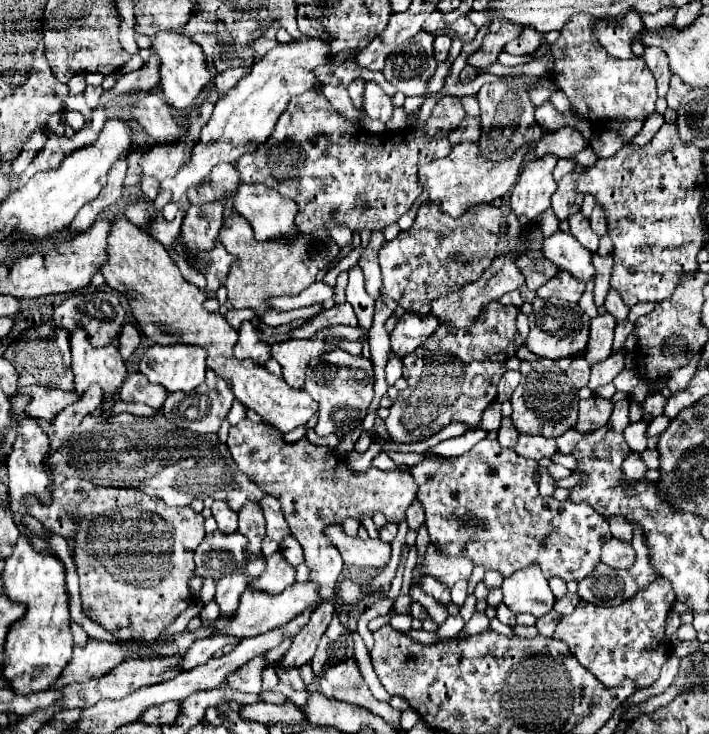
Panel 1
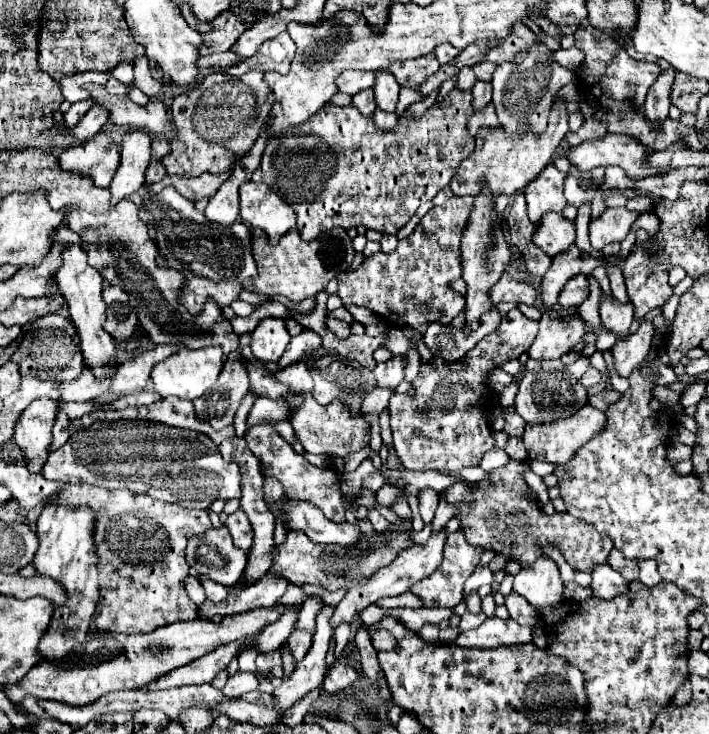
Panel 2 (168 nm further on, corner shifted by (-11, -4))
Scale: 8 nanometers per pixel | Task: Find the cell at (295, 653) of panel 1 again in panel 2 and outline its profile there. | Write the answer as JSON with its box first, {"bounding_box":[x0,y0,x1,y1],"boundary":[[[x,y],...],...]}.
{"bounding_box":[331,529,447,627],"boundary":[[[441,529],[439,533],[433,533],[425,545],[413,545],[413,547],[409,547],[407,551],[403,551],[391,565],[379,569],[365,585],[359,585],[359,583],[357,583],[357,585],[349,587],[347,593],[345,593],[345,599],[337,605],[337,609],[335,609],[333,617],[331,617],[333,627],[337,627],[337,625],[343,623],[343,621],[347,621],[347,623],[353,621],[361,609],[365,609],[367,605],[375,603],[377,599],[381,599],[381,597],[391,597],[391,595],[401,595],[401,593],[409,591],[409,587],[411,587],[413,583],[417,583],[419,579],[425,579],[427,575],[431,575],[431,573],[441,565],[441,561],[443,561],[443,547],[445,547],[445,541],[447,541],[447,531]]]}

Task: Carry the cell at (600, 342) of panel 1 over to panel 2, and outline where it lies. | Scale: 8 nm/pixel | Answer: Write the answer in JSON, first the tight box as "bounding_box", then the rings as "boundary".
{"bounding_box":[601,295,633,337],"boundary":[[[601,295],[601,321],[607,329],[617,333],[619,337],[625,337],[629,333],[631,321],[633,321],[633,307],[631,303],[621,303],[615,297]]]}

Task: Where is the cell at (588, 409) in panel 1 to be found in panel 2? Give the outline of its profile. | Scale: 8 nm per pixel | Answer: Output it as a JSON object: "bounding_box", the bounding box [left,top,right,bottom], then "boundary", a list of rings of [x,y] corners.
{"bounding_box":[523,405,605,465],"boundary":[[[585,405],[579,411],[575,411],[575,415],[569,415],[567,419],[559,419],[559,423],[539,423],[539,425],[527,425],[527,431],[523,431],[523,443],[529,451],[529,459],[539,459],[539,461],[549,461],[553,465],[559,463],[567,463],[571,459],[571,455],[583,445],[587,443],[591,437],[595,437],[599,431],[603,431],[605,427],[605,415],[603,411]]]}

